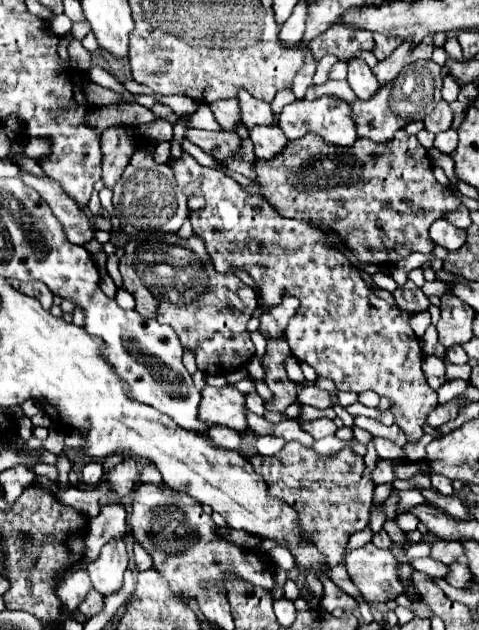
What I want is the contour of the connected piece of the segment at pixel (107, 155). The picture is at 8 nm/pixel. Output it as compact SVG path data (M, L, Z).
M118 125L106 129L102 135L102 181L104 187L112 189L126 169L134 149L136 149L136 129Z

